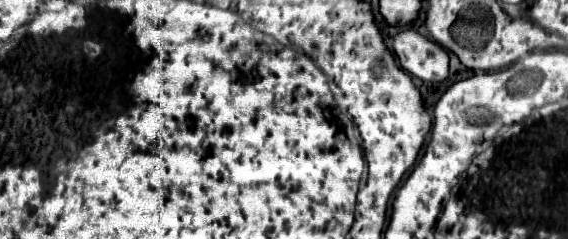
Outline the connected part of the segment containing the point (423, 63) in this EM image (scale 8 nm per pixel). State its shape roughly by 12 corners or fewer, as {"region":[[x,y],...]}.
{"region":[[413,29],[393,37],[399,65],[443,81],[447,51]]}

